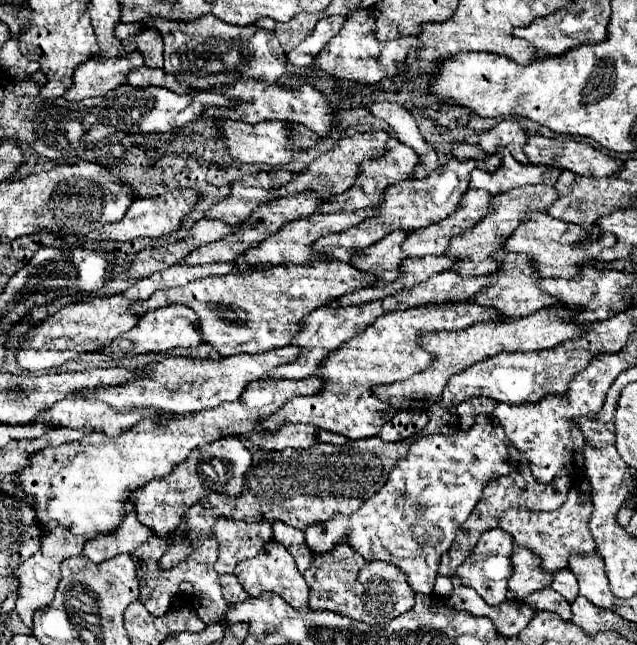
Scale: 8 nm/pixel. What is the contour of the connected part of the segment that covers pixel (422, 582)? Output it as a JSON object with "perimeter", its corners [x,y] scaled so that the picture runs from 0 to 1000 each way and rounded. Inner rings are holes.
{"perimeter":[[[754,642],[747,645],[747,657],[738,667],[716,667],[710,673],[681,673],[681,676],[662,676],[653,679],[644,688],[641,707],[625,713],[625,719],[612,729],[609,747],[584,769],[578,772],[553,800],[521,800],[521,806],[512,806],[509,812],[490,812],[477,822],[480,847],[493,859],[512,859],[527,850],[527,843],[543,840],[553,853],[559,853],[571,868],[600,868],[622,874],[637,887],[641,905],[650,918],[678,921],[684,884],[691,874],[694,859],[706,850],[713,840],[713,831],[719,819],[732,806],[732,791],[741,791],[747,778],[754,775],[757,757],[785,738],[794,738],[816,726],[813,716],[813,698],[804,695],[804,685],[797,676],[791,676],[791,667],[785,664],[785,654],[776,648],[776,642]]]}

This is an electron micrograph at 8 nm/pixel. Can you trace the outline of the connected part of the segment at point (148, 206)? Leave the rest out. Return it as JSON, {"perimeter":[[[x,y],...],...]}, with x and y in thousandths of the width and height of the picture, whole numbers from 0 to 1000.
{"perimeter":[[[276,295],[264,298],[257,304],[242,304],[242,307],[223,307],[210,310],[210,316],[201,322],[192,341],[166,347],[157,353],[157,372],[207,372],[207,369],[229,369],[229,366],[261,366],[264,360],[279,357],[286,338],[305,322],[311,301],[305,295]]]}

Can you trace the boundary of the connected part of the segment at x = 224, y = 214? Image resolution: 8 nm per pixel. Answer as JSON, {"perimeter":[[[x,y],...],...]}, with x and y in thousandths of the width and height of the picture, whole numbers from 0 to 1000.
{"perimeter":[[[449,264],[399,267],[380,279],[370,279],[361,288],[361,301],[355,307],[342,310],[323,329],[323,338],[352,341],[355,347],[364,347],[364,350],[374,344],[383,344],[405,316],[430,307],[424,298],[430,291],[443,288],[446,279],[452,279]]]}

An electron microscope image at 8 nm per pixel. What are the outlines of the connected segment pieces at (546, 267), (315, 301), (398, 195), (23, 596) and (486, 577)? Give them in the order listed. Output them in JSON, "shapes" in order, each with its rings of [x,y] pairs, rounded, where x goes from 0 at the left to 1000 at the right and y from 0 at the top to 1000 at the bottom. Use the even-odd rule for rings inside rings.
{"shapes":[[[[829,329],[829,335],[813,347],[810,360],[788,378],[788,384],[810,394],[826,391],[829,397],[835,397],[835,409],[841,409],[841,419],[848,422],[851,431],[901,431],[904,412],[936,403],[945,384],[964,381],[967,375],[961,363],[948,363],[942,372],[932,372],[914,381],[911,372],[917,369],[920,369],[920,360],[898,344],[873,341],[854,329]]],[[[493,403],[490,409],[443,409],[443,412],[436,409],[421,416],[389,416],[383,422],[364,422],[358,428],[320,428],[289,447],[261,447],[261,450],[242,453],[242,459],[232,465],[220,465],[207,471],[207,484],[229,487],[254,474],[289,471],[311,487],[314,518],[320,521],[323,533],[333,533],[339,540],[342,549],[349,552],[367,552],[380,546],[405,549],[405,546],[421,546],[430,540],[452,536],[455,521],[468,512],[474,490],[484,487],[487,481],[521,471],[527,462],[549,456],[562,447],[581,443],[584,437],[587,437],[584,425],[571,425],[568,419],[559,419],[556,412],[534,403]]],[[[769,242],[763,248],[716,248],[710,245],[706,251],[694,254],[678,273],[672,273],[669,279],[634,279],[628,285],[619,285],[615,291],[606,291],[603,298],[603,313],[584,319],[590,335],[568,341],[565,347],[531,360],[531,363],[515,363],[496,375],[487,378],[487,384],[493,391],[512,394],[512,391],[524,391],[531,384],[540,388],[568,388],[593,372],[600,372],[609,360],[619,357],[647,357],[647,353],[666,353],[684,341],[694,341],[700,335],[706,335],[719,313],[722,304],[732,298],[735,285],[738,285],[738,267],[744,260],[757,260],[766,267],[776,267],[785,257],[785,242]]],[[[490,580],[474,589],[402,589],[383,602],[380,614],[367,623],[352,623],[342,633],[327,633],[323,639],[298,639],[298,642],[283,642],[279,648],[264,651],[264,657],[245,657],[245,651],[220,651],[220,657],[201,664],[201,670],[192,670],[182,679],[163,676],[163,670],[141,670],[129,682],[94,688],[88,695],[69,695],[57,704],[47,707],[47,719],[31,726],[25,732],[25,757],[35,760],[47,775],[50,788],[57,794],[60,809],[66,812],[66,831],[63,831],[63,853],[41,871],[35,871],[25,881],[25,896],[28,896],[28,930],[25,930],[25,949],[35,958],[35,964],[50,974],[50,952],[60,943],[69,943],[82,933],[82,924],[88,918],[88,909],[94,902],[94,871],[110,862],[126,862],[129,847],[135,837],[179,825],[188,816],[188,806],[195,806],[198,797],[198,778],[204,766],[232,750],[239,741],[254,741],[270,732],[273,719],[283,719],[305,695],[314,688],[339,685],[349,676],[370,676],[380,673],[396,682],[399,691],[418,695],[418,698],[446,698],[446,695],[487,695],[493,688],[493,679],[499,673],[496,660],[477,660],[477,657],[449,657],[430,670],[414,667],[411,660],[402,657],[405,648],[430,642],[446,623],[458,614],[480,614],[480,611],[496,611],[505,602],[505,589]]],[[[788,819],[766,822],[766,825],[760,825],[760,831],[754,831],[750,843],[741,850],[741,856],[728,868],[728,874],[716,884],[713,893],[719,893],[728,909],[744,912],[760,927],[763,936],[779,940],[779,936],[794,930],[797,899],[804,893],[804,871],[801,871],[804,859],[807,859],[807,837],[804,837],[804,831],[797,825],[791,825]]]]}

